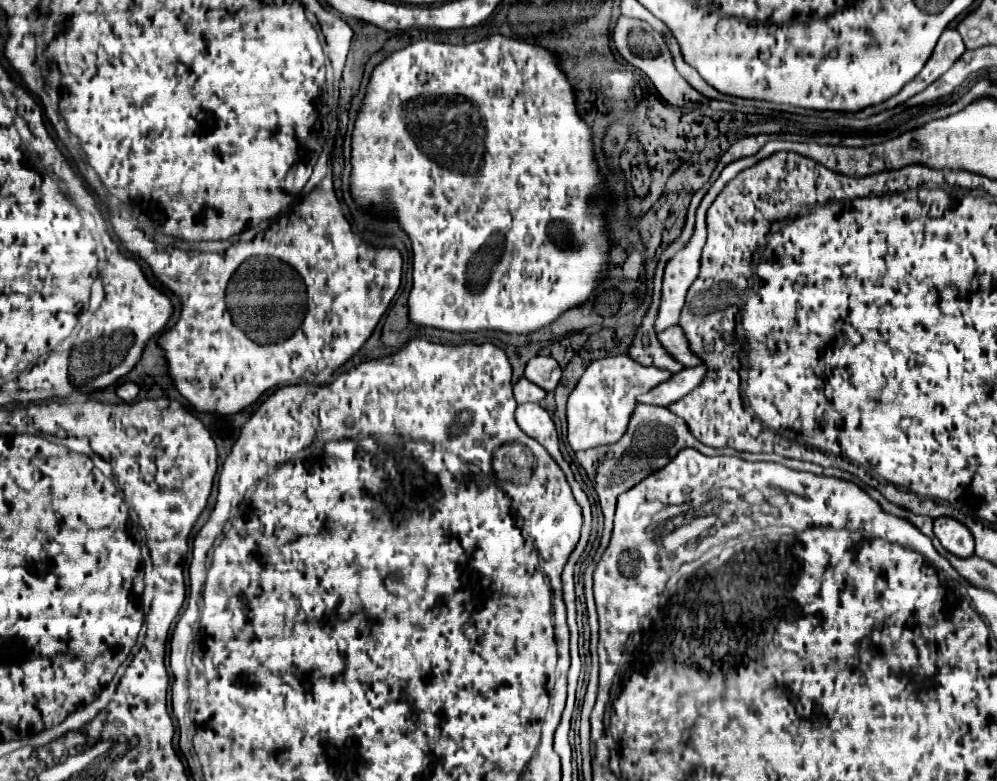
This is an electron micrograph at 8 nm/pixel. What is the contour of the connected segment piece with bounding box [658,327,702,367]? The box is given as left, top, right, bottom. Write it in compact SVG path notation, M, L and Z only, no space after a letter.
M668 327L664 329L662 333L658 333L658 341L660 345L664 345L664 349L676 357L676 361L680 361L684 367L694 367L694 365L700 365L702 361L688 349L688 343L686 343L686 337L682 333L680 327Z

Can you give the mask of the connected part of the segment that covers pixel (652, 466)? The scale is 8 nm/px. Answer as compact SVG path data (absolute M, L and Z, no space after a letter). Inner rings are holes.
M636 405L632 419L628 423L628 429L620 441L616 441L612 445L600 445L600 447L592 447L588 451L576 453L578 463L588 473L588 479L594 483L594 489L598 493L600 507L604 513L602 545L608 543L610 533L612 533L616 497L620 493L628 491L630 487L634 487L636 483L640 483L644 477L648 477L656 469L664 467L684 447L694 447L704 455L736 455L736 449L714 449L714 447L702 445L700 441L696 441L692 437L690 429L684 425L684 421L680 417L670 413L666 407L654 407L654 405Z

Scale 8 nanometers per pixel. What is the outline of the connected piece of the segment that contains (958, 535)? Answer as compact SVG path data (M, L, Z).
M938 517L934 521L934 535L940 539L942 547L958 557L974 555L974 537L962 523L952 517Z

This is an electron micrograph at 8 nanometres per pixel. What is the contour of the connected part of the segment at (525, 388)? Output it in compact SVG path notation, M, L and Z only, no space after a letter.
M524 377L514 385L514 399L516 399L516 403L528 403L528 401L538 403L544 395L546 395L544 389L540 389L538 385L530 383L530 381L524 379Z

